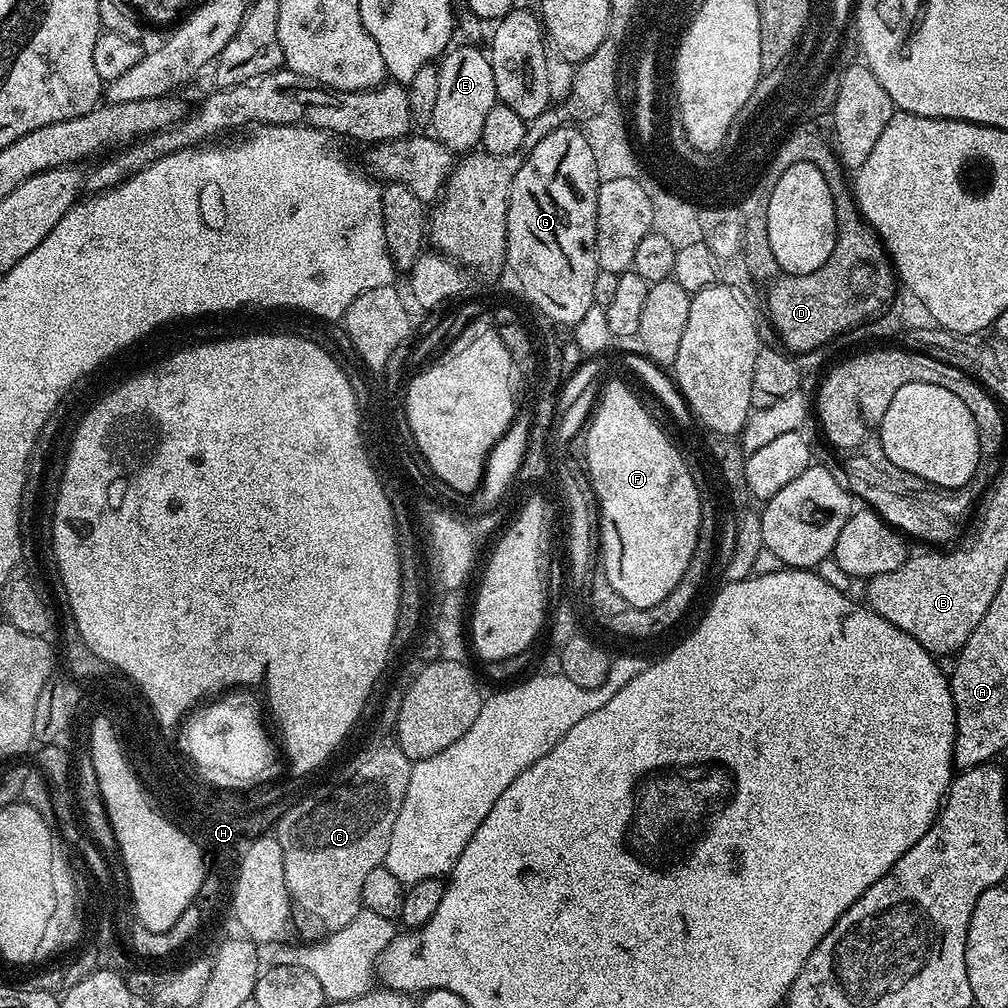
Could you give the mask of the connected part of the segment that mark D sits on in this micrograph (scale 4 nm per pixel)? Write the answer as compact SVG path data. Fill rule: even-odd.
M848 186L834 188L832 197L836 207L836 245L830 258L826 258L826 262L816 272L799 277L791 275L789 281L781 281L773 286L771 299L766 303L771 331L774 336L776 332L777 338L781 340L779 343L792 354L823 349L823 344L830 343L835 336L843 337L849 330L882 317L897 296L898 277L894 265L884 249L884 243L860 215L853 189Z

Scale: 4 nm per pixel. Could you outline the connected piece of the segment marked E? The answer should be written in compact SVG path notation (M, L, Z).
M464 42L461 48L453 47L445 51L438 64L438 102L434 102L434 114L430 132L440 143L445 144L453 154L467 154L479 145L482 138L482 126L486 123L486 114L498 103L494 86L494 70L491 59L479 52L479 47Z

